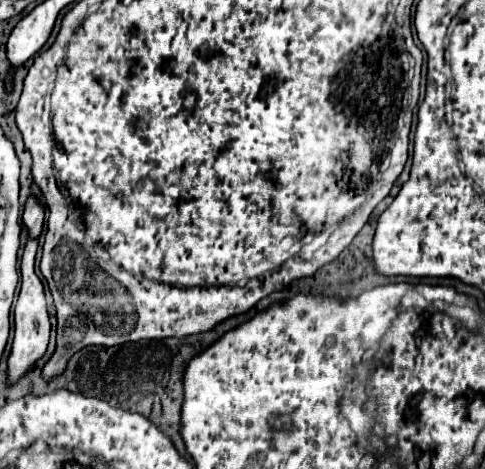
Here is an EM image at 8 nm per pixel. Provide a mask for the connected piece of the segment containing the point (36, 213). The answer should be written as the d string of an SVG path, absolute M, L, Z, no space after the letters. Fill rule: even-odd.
M29 198L23 212L23 224L27 228L29 238L39 238L43 230L43 208L37 204L35 198Z

